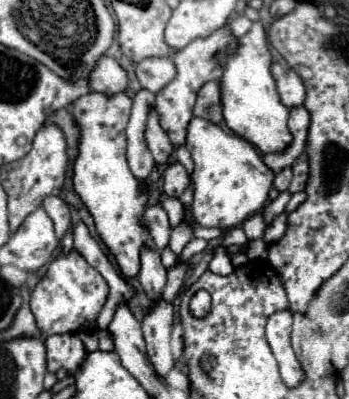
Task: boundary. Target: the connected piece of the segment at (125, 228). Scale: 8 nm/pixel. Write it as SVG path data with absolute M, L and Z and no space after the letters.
M91 93L75 101L73 117L81 127L79 155L73 165L75 191L95 219L95 227L105 245L115 255L121 273L133 277L139 271L139 249L147 243L147 229L141 225L141 215L147 207L145 185L133 179L125 159L125 125L133 101L125 93L113 97Z

